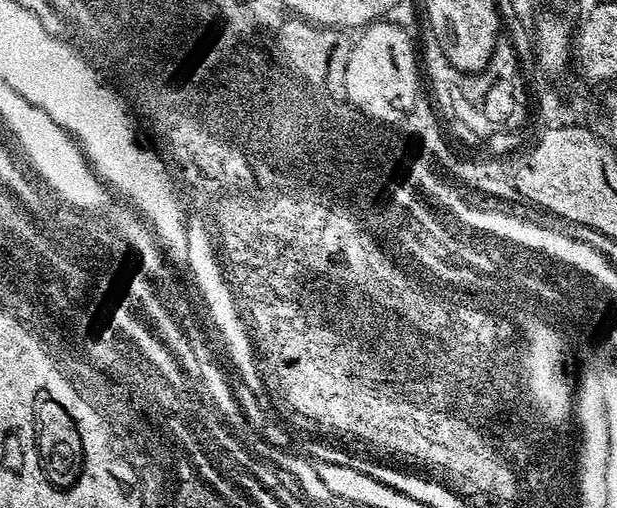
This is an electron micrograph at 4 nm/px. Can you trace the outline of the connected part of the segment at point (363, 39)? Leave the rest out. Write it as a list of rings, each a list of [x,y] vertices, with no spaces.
[[[376,20],[362,31],[363,34],[354,43],[351,51],[350,89],[351,95],[363,109],[370,111],[370,116],[377,116],[380,120],[395,118],[406,110],[415,110],[417,99],[420,97],[419,76],[421,78],[421,66],[417,61],[417,46],[411,38],[399,26],[387,22],[391,20]]]

